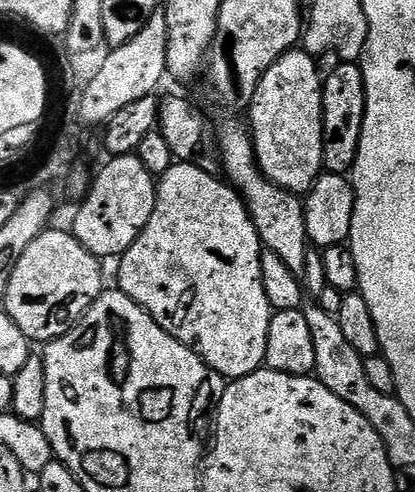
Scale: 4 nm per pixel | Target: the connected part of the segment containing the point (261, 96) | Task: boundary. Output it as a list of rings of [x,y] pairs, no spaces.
[[[291,47],[285,53],[281,53],[276,60],[270,64],[262,73],[262,77],[258,81],[258,85],[254,88],[254,92],[249,94],[250,101],[250,125],[248,124],[248,132],[251,141],[254,142],[254,157],[258,161],[258,168],[261,169],[264,176],[272,183],[276,183],[281,189],[286,189],[295,195],[305,194],[306,190],[313,185],[314,180],[318,178],[318,174],[323,172],[322,164],[322,81],[320,73],[318,77],[318,69],[314,66],[315,58],[307,53],[301,47]]]

